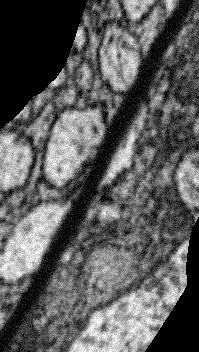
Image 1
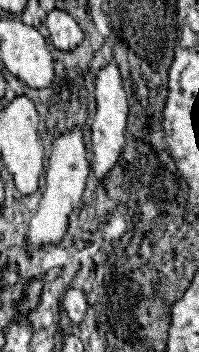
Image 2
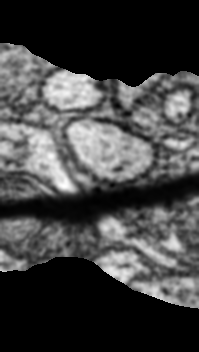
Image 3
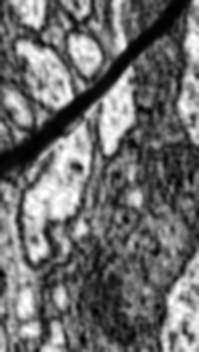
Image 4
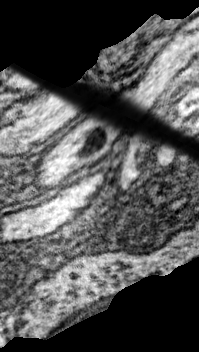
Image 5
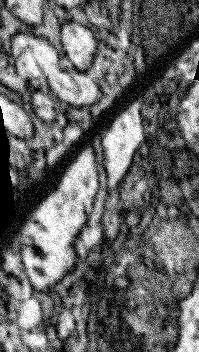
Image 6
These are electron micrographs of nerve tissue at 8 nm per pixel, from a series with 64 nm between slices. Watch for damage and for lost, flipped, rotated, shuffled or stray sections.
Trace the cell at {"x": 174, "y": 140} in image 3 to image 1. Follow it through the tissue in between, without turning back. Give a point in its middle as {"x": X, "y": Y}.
{"x": 84, "y": 77}

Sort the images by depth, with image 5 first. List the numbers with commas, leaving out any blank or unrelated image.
5, 2, 4, 6, 1, 3

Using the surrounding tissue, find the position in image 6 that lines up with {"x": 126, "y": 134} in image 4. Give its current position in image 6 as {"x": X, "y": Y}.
{"x": 134, "y": 149}

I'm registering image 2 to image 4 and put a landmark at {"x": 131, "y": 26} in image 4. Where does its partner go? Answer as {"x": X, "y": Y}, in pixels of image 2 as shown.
{"x": 112, "y": 10}

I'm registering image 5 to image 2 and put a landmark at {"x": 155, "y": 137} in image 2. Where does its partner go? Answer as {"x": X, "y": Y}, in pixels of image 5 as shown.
{"x": 94, "y": 243}

